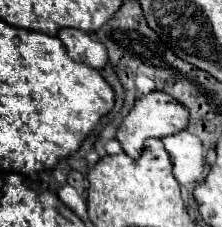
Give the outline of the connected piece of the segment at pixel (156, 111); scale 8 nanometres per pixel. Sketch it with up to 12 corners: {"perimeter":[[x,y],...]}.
{"perimeter":[[164,92],[140,96],[116,140],[140,158],[144,140],[186,130],[188,108]]}

